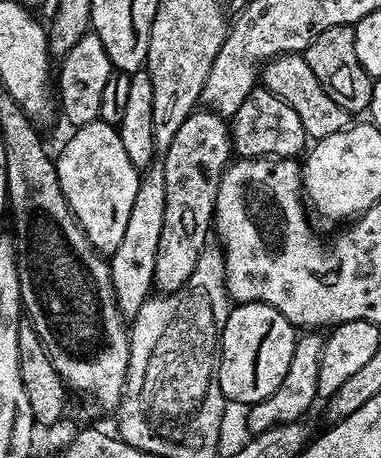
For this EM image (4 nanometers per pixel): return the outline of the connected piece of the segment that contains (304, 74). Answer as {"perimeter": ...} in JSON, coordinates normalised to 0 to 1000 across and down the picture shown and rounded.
{"perimeter":[[[798,118],[722,122],[685,148],[680,172],[703,199],[722,203],[722,212],[753,221],[753,229],[764,229],[764,238],[785,247],[785,264],[795,264],[795,282],[814,306],[869,299],[869,290],[890,290],[916,277],[919,242],[900,238],[900,229],[887,229],[882,221],[869,221],[858,194],[837,186],[837,168],[816,159],[816,142],[806,142]]]}

